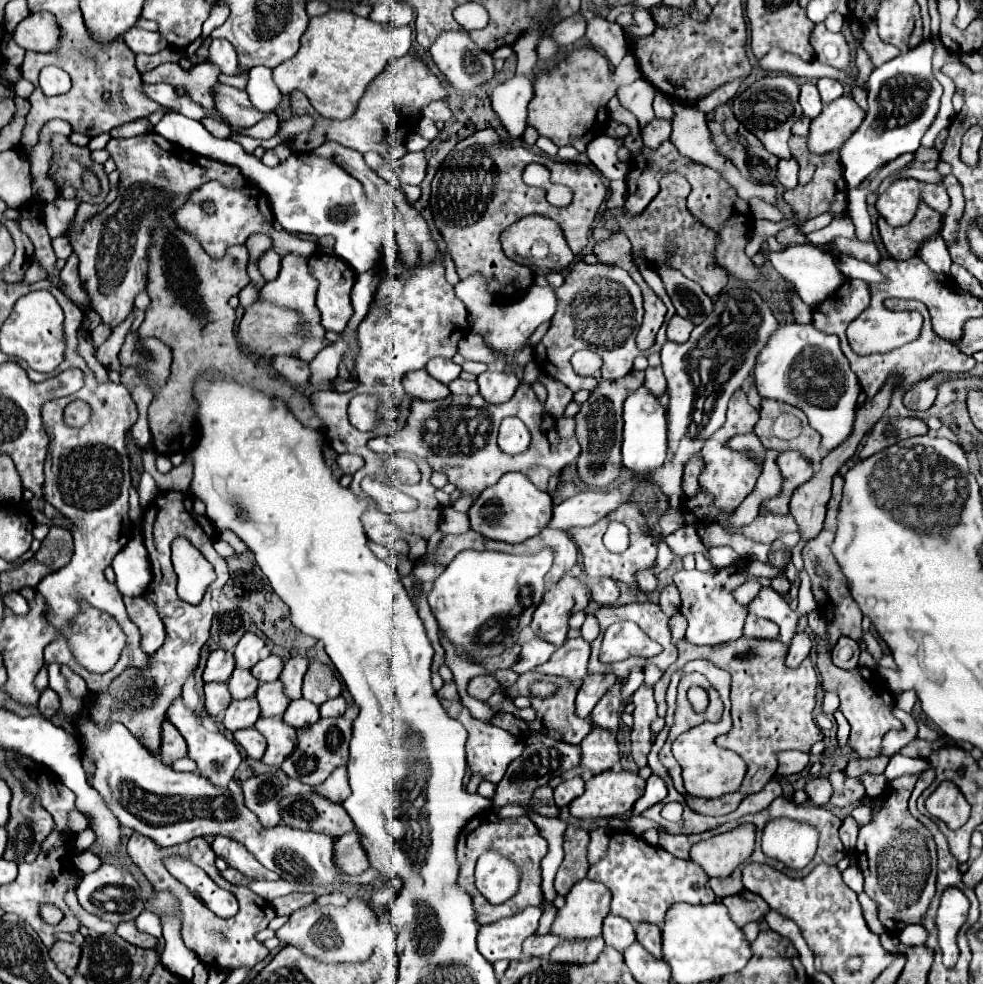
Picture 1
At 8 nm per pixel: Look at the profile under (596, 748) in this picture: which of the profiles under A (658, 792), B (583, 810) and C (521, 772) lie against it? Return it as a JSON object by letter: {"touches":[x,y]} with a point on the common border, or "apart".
{"A":"apart","B":{"touches":[606,770]},"C":{"touches":[579,755]}}

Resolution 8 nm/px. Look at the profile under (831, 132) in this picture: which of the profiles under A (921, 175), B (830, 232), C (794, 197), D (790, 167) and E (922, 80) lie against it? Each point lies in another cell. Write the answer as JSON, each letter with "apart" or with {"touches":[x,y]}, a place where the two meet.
{"A":"apart","B":"apart","C":{"touches":[815,152]},"D":"apart","E":{"touches":[853,132]}}

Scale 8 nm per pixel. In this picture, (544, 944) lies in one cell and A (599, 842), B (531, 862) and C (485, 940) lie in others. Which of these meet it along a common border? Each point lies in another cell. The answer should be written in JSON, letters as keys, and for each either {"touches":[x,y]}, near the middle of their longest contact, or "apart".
{"A":"apart","B":"apart","C":{"touches":[522,943]}}

